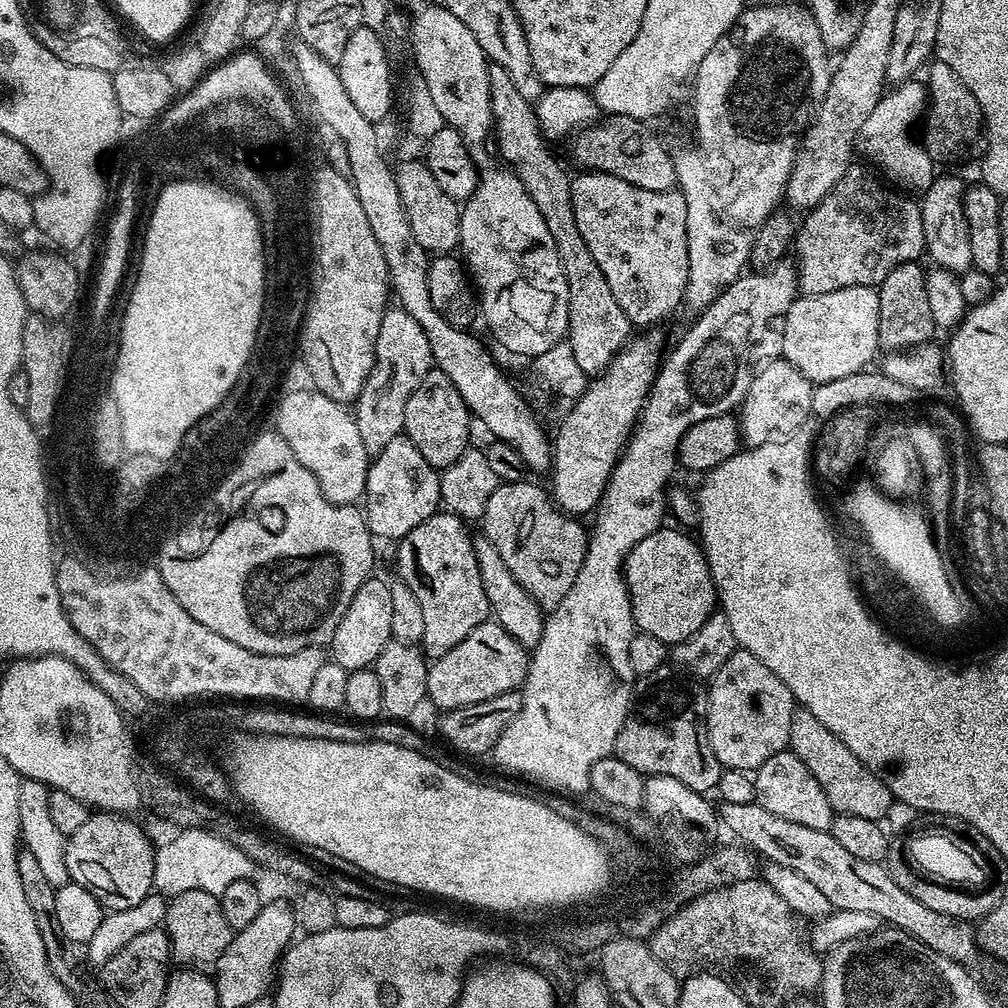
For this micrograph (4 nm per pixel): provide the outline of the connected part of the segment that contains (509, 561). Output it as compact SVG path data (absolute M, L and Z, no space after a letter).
M530 480L498 485L494 494L490 494L490 502L486 502L482 532L497 547L517 584L540 608L551 610L566 598L570 586L574 586L574 578L578 578L578 570L586 558L589 533L586 528L584 532L577 517L556 507L547 487L539 488Z

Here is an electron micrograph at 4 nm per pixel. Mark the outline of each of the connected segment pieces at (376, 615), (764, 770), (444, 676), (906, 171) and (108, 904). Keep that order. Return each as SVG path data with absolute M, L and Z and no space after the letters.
M370 578L362 582L362 586L358 586L358 594L354 594L354 602L346 606L346 614L342 614L342 622L338 622L332 635L331 659L336 660L338 666L342 666L348 672L356 672L360 668L372 668L378 654L382 654L388 641L393 639L391 619L394 615L390 588L387 583L383 584L376 579Z
M790 750L774 754L774 758L766 758L762 766L755 769L756 781L755 803L762 805L770 814L778 814L778 818L787 818L790 822L798 822L801 826L810 826L810 830L831 832L834 815L830 802L826 802L826 794L822 794L822 786L818 786L818 778L806 770L802 758L798 758Z
M479 624L466 634L466 638L462 638L462 642L458 642L458 646L429 663L427 699L433 700L440 710L447 710L486 702L486 698L517 691L528 673L529 659L529 649L523 648L515 638L506 634L501 624Z
M913 78L910 80L901 81L894 87L891 87L884 96L879 100L874 110L870 112L866 121L860 127L857 136L857 145L859 151L878 167L882 168L883 172L896 183L906 187L903 189L915 192L923 192L928 189L936 177L936 163L929 156L929 152L925 150L923 143L916 137L914 138L910 130L921 121L925 110L927 109L927 85L919 79Z
M93 811L79 830L66 837L64 850L69 881L91 890L105 909L117 912L138 906L153 891L157 849L127 815Z

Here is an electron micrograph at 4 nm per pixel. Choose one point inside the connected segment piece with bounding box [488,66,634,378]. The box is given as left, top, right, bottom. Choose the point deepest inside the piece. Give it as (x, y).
(597, 329)

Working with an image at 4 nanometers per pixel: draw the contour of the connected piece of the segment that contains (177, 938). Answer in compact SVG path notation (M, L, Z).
M186 890L171 897L164 910L164 933L168 936L168 950L177 965L188 970L208 972L215 969L226 946L230 946L234 931L227 924L220 897L206 890Z

